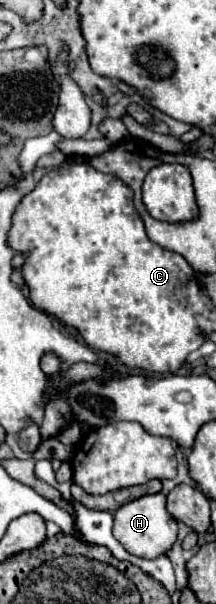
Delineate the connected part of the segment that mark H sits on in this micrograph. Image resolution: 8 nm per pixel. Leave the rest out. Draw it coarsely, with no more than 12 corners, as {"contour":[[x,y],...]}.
{"contour":[[162,493],[114,513],[114,537],[144,559],[168,553],[178,525]]}

